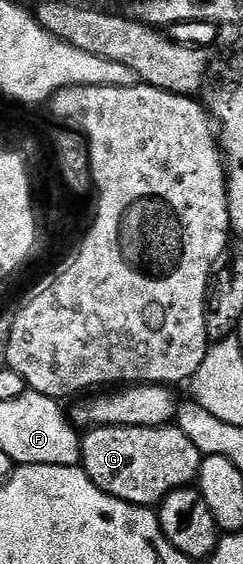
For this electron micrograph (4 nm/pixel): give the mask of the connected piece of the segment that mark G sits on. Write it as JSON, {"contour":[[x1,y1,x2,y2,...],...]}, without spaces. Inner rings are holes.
{"contour":[[106,425,105,427,93,427,83,432,80,440,82,469,110,497,118,497,127,503,133,503,139,507,155,508,174,489,191,487,196,483,200,472,200,460,202,458,199,449,182,433,182,429,175,425,162,427,119,427,118,425]]}

